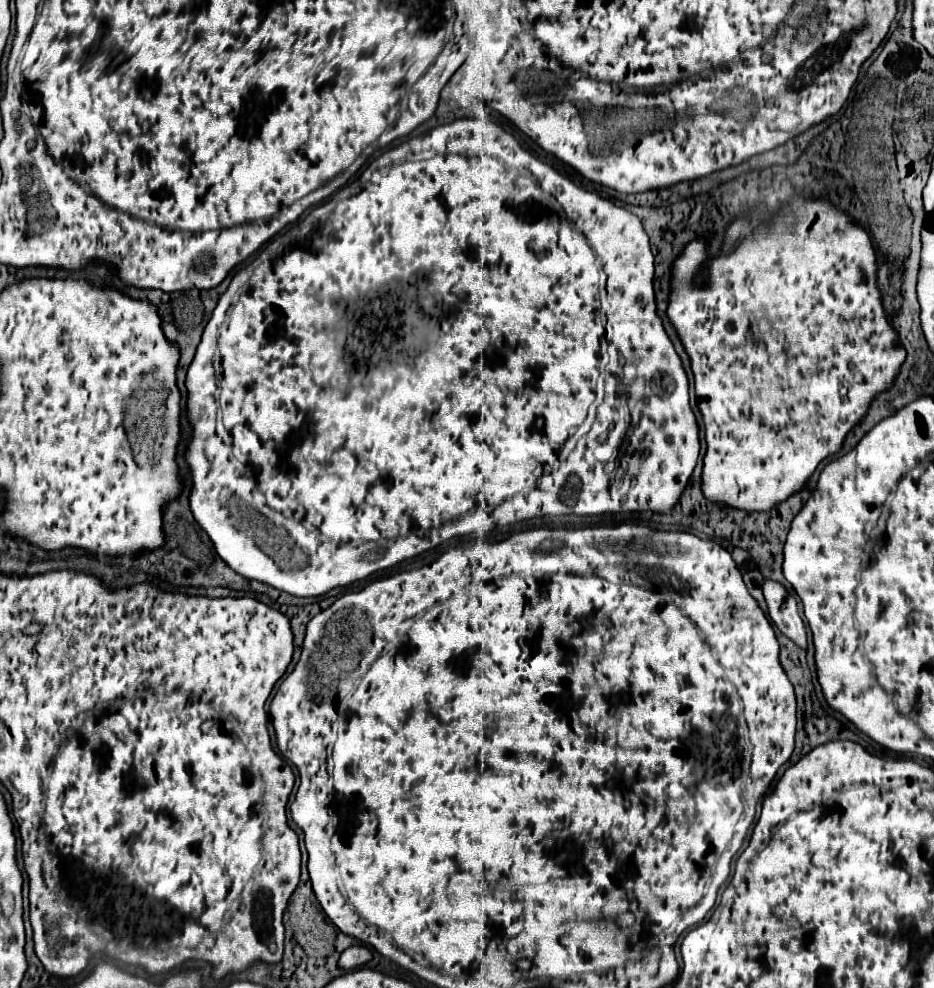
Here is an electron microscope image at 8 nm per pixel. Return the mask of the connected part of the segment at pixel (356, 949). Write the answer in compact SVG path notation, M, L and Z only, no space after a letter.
M352 946L342 952L338 966L342 970L356 970L356 968L362 968L370 958L372 958L372 954L366 946Z

